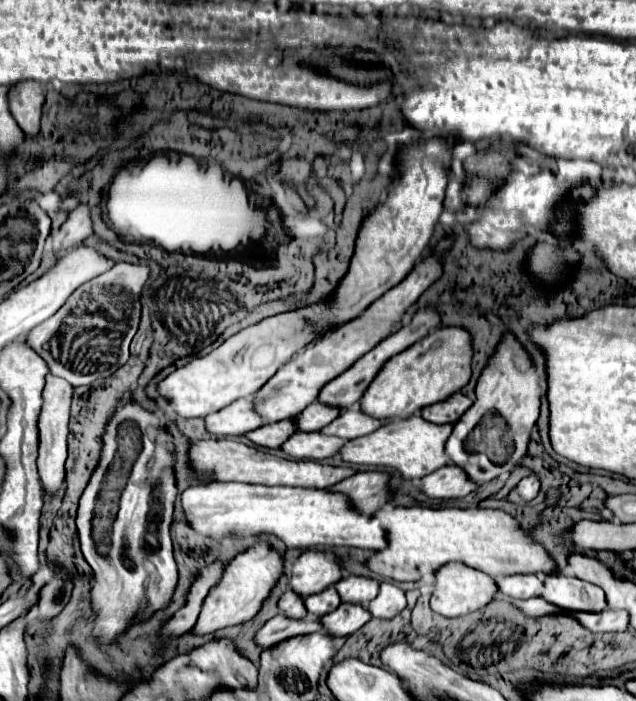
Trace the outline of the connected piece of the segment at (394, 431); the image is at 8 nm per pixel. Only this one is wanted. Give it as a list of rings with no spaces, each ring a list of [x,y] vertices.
[[[411,416],[403,422],[389,422],[367,436],[349,440],[339,450],[339,456],[351,466],[383,466],[397,472],[405,480],[423,478],[431,470],[437,470],[447,464],[447,460],[443,458],[443,446],[451,430],[453,426],[435,426],[423,420],[421,416]]]

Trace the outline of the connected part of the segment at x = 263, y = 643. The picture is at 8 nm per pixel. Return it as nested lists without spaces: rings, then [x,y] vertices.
[[[277,614],[255,634],[255,644],[265,650],[287,638],[313,634],[313,632],[321,632],[321,630],[323,630],[323,626],[317,622],[317,618],[291,620],[291,618],[283,618],[283,614]]]

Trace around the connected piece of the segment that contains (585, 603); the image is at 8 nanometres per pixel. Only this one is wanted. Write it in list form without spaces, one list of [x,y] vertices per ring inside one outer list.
[[[563,574],[545,576],[541,598],[569,612],[601,612],[607,608],[605,594],[603,590],[599,590],[599,586]]]

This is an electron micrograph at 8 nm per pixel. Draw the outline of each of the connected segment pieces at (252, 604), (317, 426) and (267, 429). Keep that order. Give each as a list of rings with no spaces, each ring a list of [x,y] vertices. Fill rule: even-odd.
[[[255,542],[247,552],[239,554],[235,560],[227,564],[221,582],[211,588],[209,596],[205,598],[203,610],[199,614],[197,626],[193,628],[195,634],[209,634],[219,628],[251,620],[259,612],[263,598],[267,598],[267,594],[275,586],[275,580],[279,580],[281,572],[283,572],[283,560],[279,552],[275,552],[267,542]]]
[[[317,402],[309,404],[301,414],[297,414],[293,420],[297,424],[297,430],[301,432],[317,432],[329,422],[333,422],[339,416],[339,410],[327,410],[327,406],[319,406]]]
[[[291,420],[287,422],[273,422],[273,424],[265,424],[257,430],[251,430],[245,434],[247,440],[251,440],[257,446],[263,448],[279,448],[295,430],[291,430]]]

